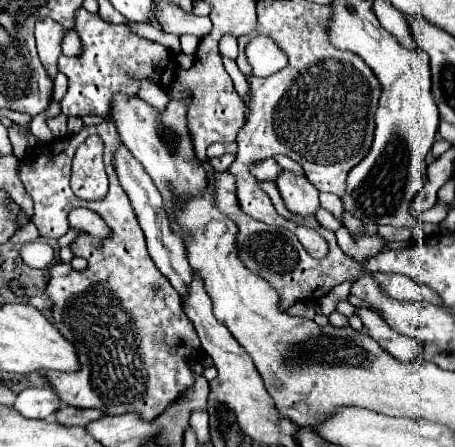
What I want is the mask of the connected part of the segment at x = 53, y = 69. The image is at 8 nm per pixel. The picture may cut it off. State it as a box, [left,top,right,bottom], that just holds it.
[36,17,66,79]

